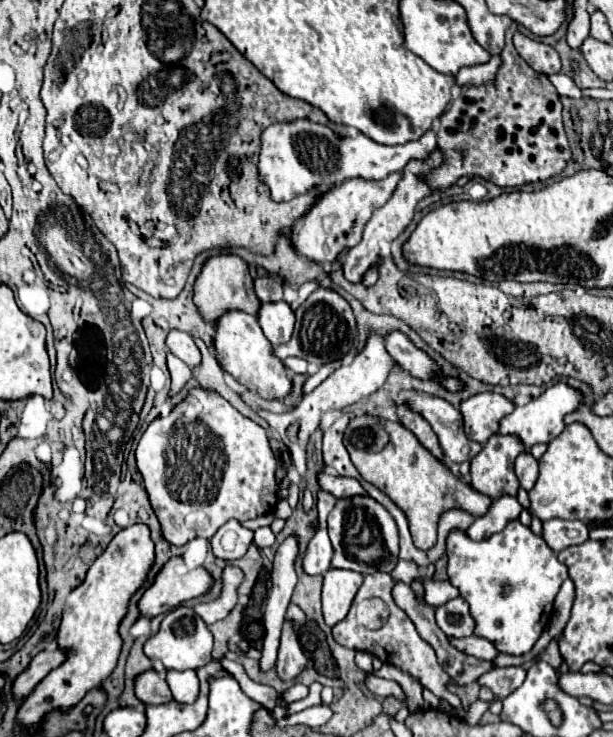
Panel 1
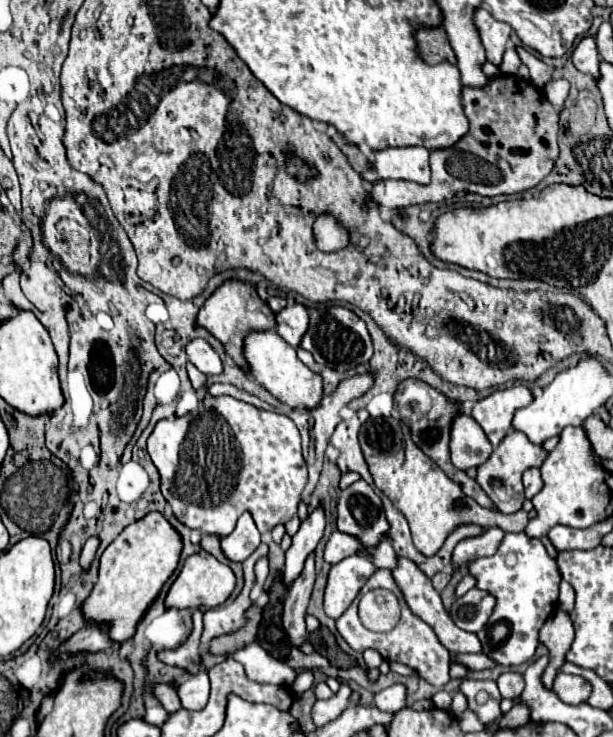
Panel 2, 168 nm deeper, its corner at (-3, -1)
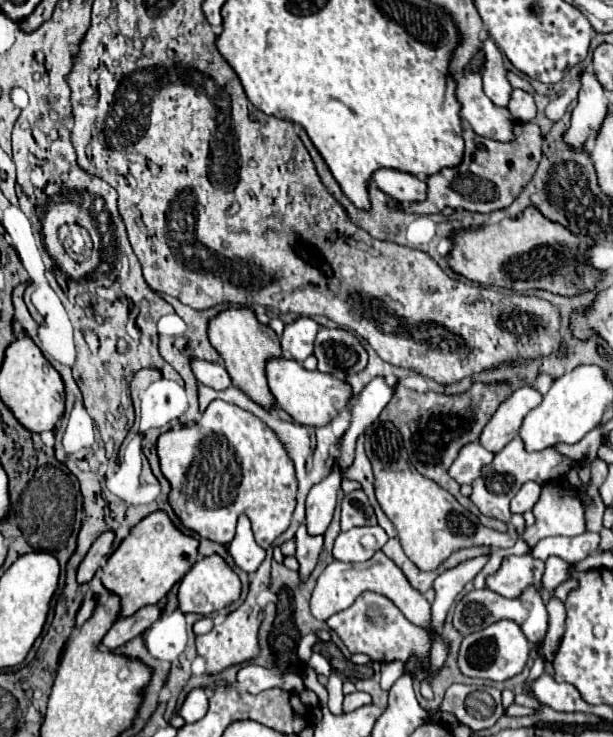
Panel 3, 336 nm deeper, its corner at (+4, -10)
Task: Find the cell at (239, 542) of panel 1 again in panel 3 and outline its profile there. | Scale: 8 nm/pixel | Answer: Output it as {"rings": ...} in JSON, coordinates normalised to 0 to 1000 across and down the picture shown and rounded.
{"rings":[[[403,700],[390,703],[387,725],[370,744],[374,744],[383,765],[400,776],[416,776],[426,768],[426,763],[432,760],[432,746],[416,735],[413,722],[409,722],[409,708]]]}

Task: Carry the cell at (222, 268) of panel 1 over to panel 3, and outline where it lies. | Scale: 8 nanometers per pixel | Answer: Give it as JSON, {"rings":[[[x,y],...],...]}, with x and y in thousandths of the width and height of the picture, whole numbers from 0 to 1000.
{"rings":[[[377,418],[341,437],[341,461],[367,488],[367,499],[380,521],[396,529],[413,545],[419,545],[432,556],[442,556],[449,551],[449,540],[436,524],[432,497],[439,488],[458,486],[455,456],[439,442],[429,442],[406,418]]]}

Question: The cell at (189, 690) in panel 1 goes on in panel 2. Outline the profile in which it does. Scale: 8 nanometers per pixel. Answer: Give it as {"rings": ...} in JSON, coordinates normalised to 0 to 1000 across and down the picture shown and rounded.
{"rings":[[[320,910],[313,913],[300,927],[287,932],[290,946],[297,951],[300,962],[333,962],[339,954],[339,940],[343,940],[343,927],[336,910]]]}

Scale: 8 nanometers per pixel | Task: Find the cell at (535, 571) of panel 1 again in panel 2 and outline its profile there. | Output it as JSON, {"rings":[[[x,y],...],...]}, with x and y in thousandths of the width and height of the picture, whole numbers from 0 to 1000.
{"rings":[[[855,720],[825,723],[816,745],[799,756],[767,761],[763,775],[777,786],[780,799],[793,799],[809,810],[806,829],[780,859],[790,889],[816,902],[848,902],[868,894],[881,872],[878,859],[910,818],[910,794],[917,780],[910,777],[907,758],[894,753],[881,731],[861,729]]]}

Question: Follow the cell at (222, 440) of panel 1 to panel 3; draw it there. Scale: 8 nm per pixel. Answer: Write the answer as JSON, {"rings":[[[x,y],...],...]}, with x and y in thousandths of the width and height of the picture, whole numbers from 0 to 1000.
{"rings":[[[347,543],[318,578],[263,589],[256,616],[269,649],[279,654],[276,681],[285,697],[325,727],[374,738],[393,697],[406,700],[426,744],[439,744],[471,716],[485,670],[481,635],[449,586],[416,562]]]}

